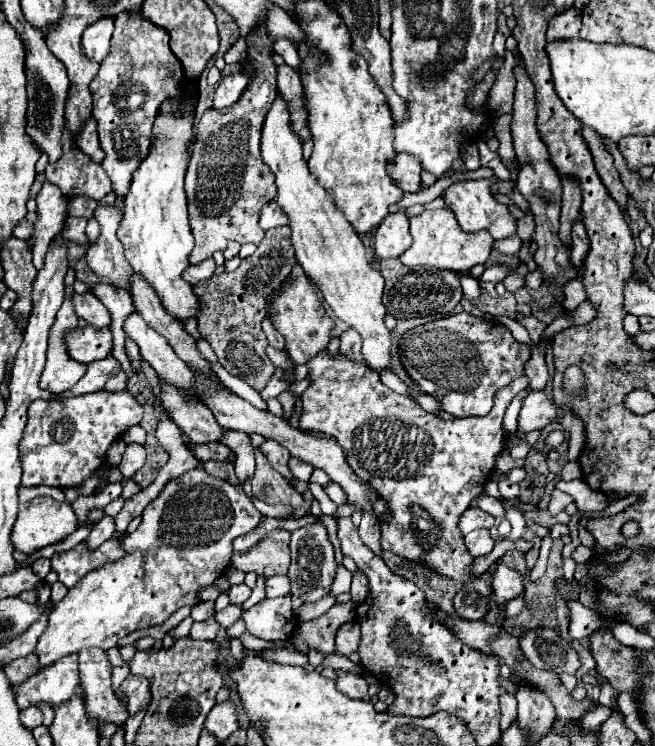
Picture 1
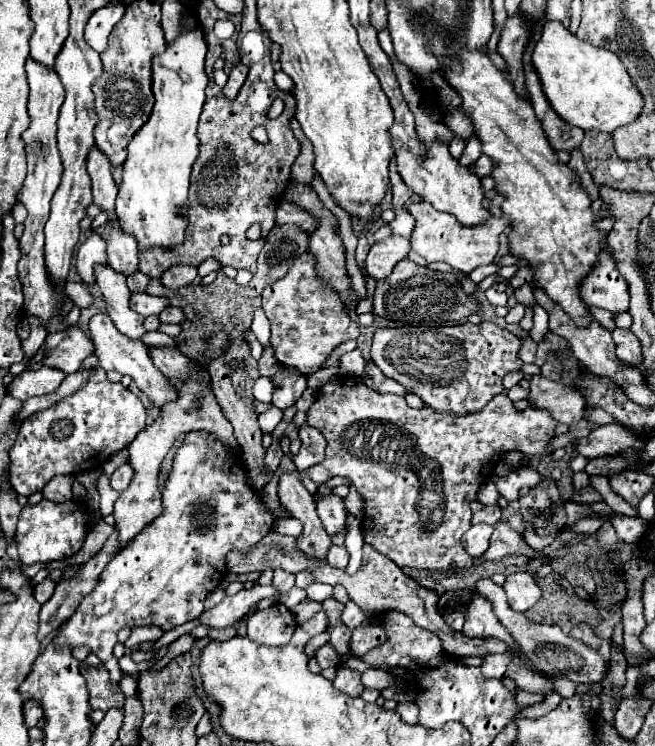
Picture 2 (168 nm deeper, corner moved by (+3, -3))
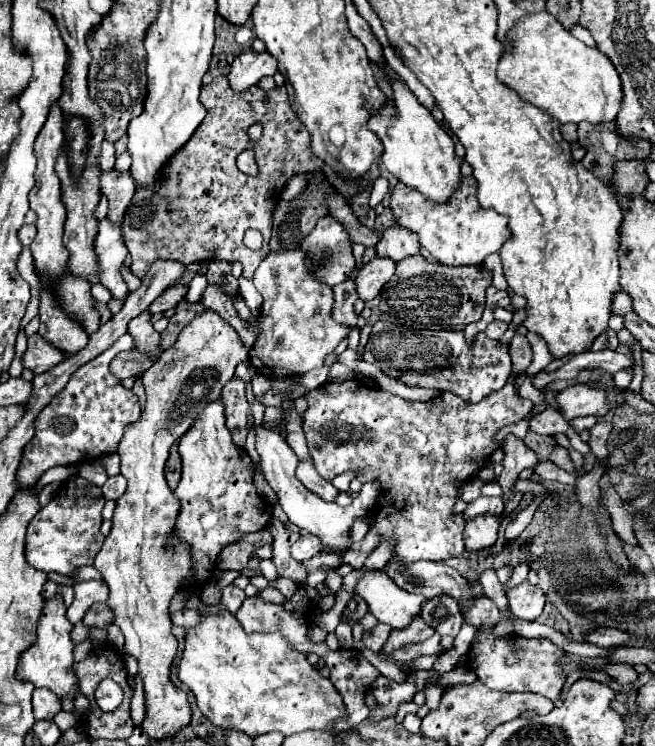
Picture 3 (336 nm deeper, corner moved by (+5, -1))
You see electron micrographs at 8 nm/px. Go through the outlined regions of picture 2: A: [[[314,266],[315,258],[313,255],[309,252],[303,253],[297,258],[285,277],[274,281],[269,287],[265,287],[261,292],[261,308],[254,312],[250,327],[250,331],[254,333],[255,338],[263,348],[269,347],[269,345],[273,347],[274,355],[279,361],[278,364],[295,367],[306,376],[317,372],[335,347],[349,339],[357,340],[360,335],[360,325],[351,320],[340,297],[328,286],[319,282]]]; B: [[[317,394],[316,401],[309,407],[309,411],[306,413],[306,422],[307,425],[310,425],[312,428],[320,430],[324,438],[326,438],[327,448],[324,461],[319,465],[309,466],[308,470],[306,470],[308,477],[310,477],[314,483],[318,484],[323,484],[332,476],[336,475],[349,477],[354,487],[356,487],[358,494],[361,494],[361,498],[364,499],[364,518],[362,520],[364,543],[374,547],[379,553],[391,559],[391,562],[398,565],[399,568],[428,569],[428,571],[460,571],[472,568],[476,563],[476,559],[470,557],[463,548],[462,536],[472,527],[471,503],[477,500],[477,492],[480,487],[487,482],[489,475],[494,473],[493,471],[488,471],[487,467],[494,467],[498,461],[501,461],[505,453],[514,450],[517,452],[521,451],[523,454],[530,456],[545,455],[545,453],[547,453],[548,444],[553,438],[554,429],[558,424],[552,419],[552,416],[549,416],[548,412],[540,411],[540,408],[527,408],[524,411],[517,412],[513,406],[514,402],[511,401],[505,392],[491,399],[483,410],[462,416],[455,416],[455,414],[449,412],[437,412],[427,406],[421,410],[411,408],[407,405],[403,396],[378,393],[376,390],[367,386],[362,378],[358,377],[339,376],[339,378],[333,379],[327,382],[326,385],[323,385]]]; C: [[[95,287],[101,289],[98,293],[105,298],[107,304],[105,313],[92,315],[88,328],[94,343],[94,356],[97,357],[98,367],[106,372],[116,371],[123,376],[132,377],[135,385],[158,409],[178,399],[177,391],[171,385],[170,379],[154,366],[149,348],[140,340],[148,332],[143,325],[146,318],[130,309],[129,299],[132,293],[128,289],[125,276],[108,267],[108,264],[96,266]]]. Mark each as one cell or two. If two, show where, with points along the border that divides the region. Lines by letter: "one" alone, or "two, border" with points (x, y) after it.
A: two, border (261, 307), (269, 323), (270, 344)
B: one
C: two, border (105, 312), (108, 314), (113, 325), (121, 333), (128, 338), (139, 340)

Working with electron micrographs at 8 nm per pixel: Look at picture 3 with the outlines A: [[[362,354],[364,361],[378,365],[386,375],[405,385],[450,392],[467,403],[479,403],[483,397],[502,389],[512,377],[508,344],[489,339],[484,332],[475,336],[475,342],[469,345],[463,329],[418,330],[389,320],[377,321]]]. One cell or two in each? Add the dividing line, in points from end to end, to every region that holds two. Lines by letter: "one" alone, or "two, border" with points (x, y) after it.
A: one

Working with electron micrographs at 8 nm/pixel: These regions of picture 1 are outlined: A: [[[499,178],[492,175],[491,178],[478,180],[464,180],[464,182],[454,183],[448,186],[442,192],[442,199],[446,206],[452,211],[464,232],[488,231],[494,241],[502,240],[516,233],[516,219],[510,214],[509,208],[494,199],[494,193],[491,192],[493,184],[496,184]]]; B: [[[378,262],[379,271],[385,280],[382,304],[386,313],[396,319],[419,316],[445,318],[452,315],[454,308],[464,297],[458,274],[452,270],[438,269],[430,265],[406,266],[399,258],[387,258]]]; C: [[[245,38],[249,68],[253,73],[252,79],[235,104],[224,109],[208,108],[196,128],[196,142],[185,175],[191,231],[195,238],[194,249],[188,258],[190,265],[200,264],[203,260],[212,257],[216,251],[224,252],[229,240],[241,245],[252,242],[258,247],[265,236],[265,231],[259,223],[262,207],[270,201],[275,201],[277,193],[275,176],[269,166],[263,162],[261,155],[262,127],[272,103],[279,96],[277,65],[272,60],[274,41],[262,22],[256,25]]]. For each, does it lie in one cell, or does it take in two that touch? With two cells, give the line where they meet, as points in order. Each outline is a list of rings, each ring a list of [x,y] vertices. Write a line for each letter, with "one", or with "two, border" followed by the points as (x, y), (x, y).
A: one
B: one
C: one

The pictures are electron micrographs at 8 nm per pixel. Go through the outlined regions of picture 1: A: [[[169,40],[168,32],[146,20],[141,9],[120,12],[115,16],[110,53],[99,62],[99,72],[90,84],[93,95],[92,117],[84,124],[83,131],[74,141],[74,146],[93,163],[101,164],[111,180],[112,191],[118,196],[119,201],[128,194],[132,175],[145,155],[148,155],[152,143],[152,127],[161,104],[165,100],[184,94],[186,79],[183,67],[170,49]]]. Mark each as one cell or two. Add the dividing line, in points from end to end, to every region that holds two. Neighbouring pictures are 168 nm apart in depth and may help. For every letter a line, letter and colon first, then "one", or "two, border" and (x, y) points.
A: two, border (92, 116), (96, 123), (98, 143), (104, 154), (102, 164)

